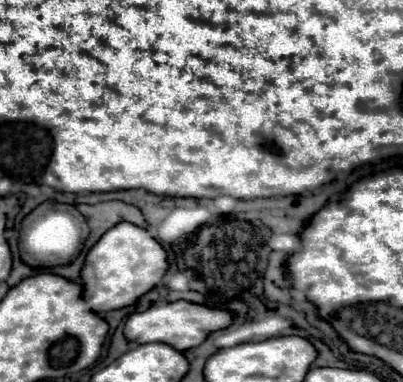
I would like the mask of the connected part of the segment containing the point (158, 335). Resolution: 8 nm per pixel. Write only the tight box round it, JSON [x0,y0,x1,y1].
[124,301,232,351]

